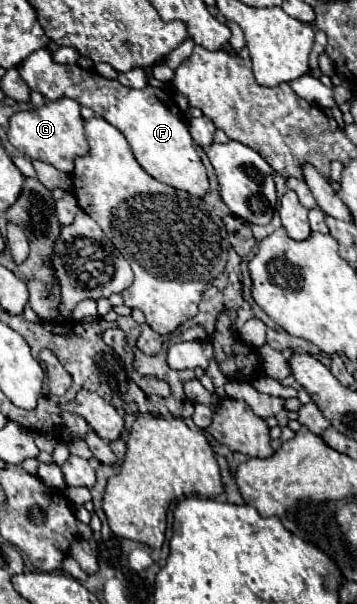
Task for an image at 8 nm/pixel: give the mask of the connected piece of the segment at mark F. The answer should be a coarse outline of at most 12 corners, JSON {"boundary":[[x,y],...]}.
{"boundary":[[34,51],[20,75],[48,101],[78,101],[128,139],[160,183],[210,191],[180,109]]}

